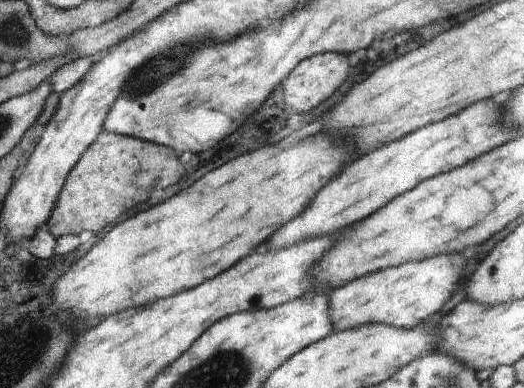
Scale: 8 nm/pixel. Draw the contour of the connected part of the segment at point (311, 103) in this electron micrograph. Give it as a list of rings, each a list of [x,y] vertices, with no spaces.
[[[324,53],[324,55],[313,55],[303,59],[300,65],[292,69],[292,73],[288,75],[284,83],[286,105],[304,113],[314,109],[316,105],[326,101],[326,97],[330,97],[348,79],[348,67],[350,65],[348,65],[346,55],[340,55],[340,53]]]

